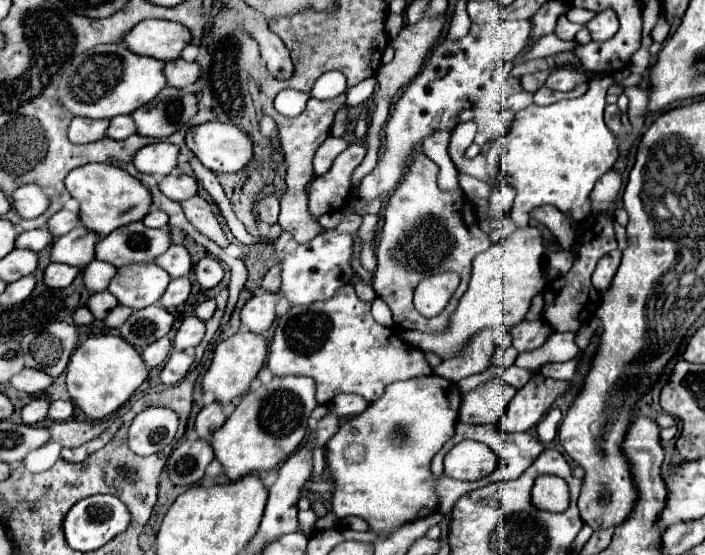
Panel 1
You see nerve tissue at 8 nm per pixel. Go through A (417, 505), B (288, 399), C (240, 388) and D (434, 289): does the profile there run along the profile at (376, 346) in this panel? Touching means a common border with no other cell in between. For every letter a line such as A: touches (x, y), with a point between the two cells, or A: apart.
A: touches (399, 380)
B: touches (303, 375)
C: touches (266, 352)
D: apart

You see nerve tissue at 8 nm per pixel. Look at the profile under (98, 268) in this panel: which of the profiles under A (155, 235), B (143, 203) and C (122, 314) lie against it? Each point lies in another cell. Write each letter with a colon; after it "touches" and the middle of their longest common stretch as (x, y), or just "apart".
A: touches (106, 262)
B: apart
C: apart

